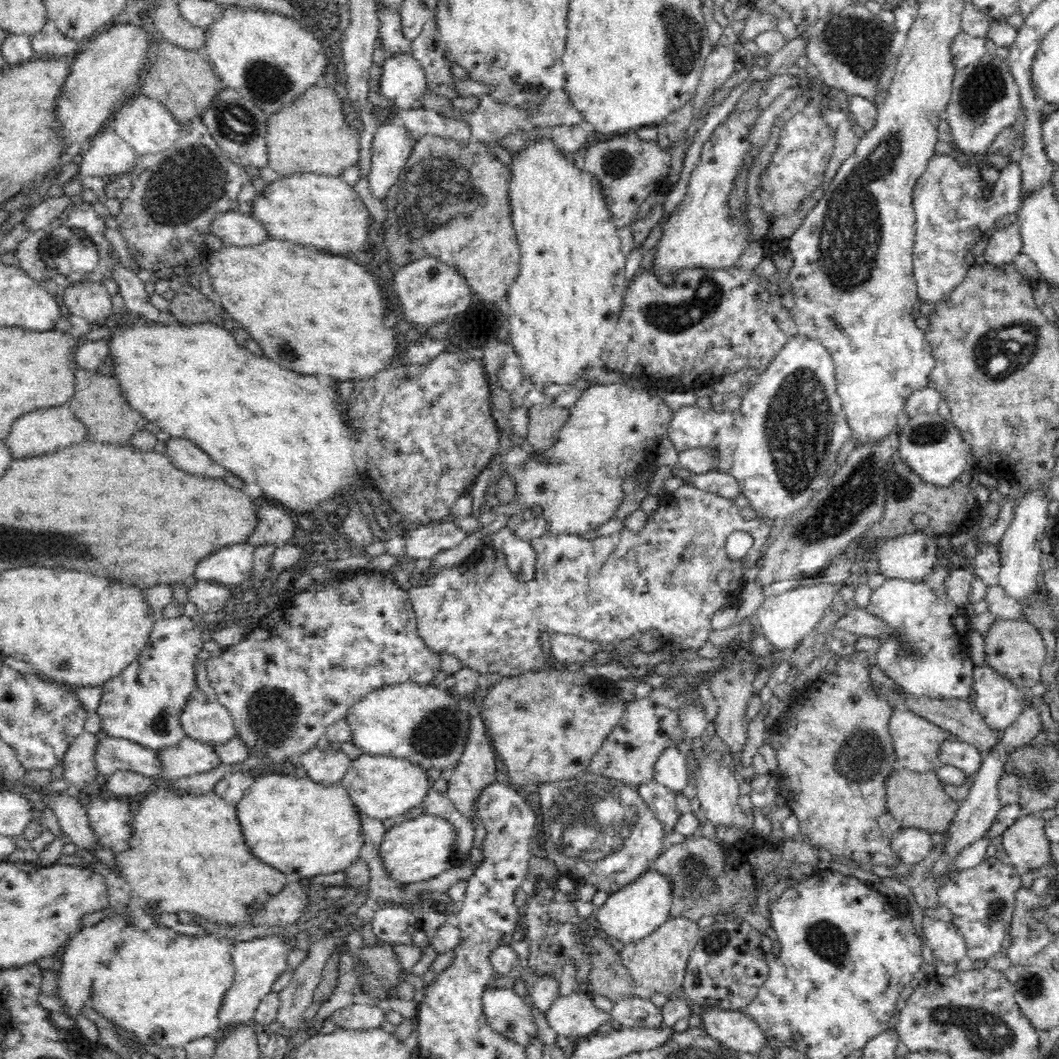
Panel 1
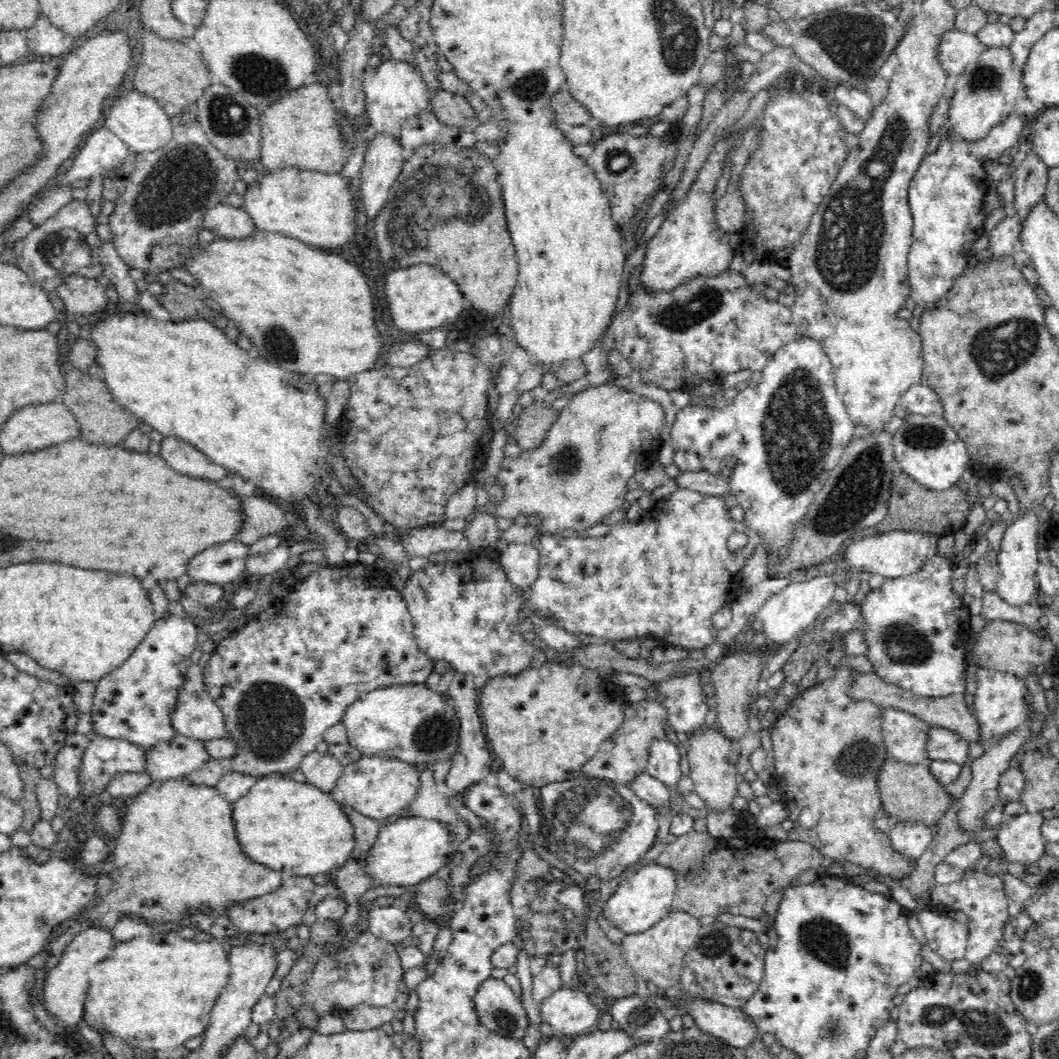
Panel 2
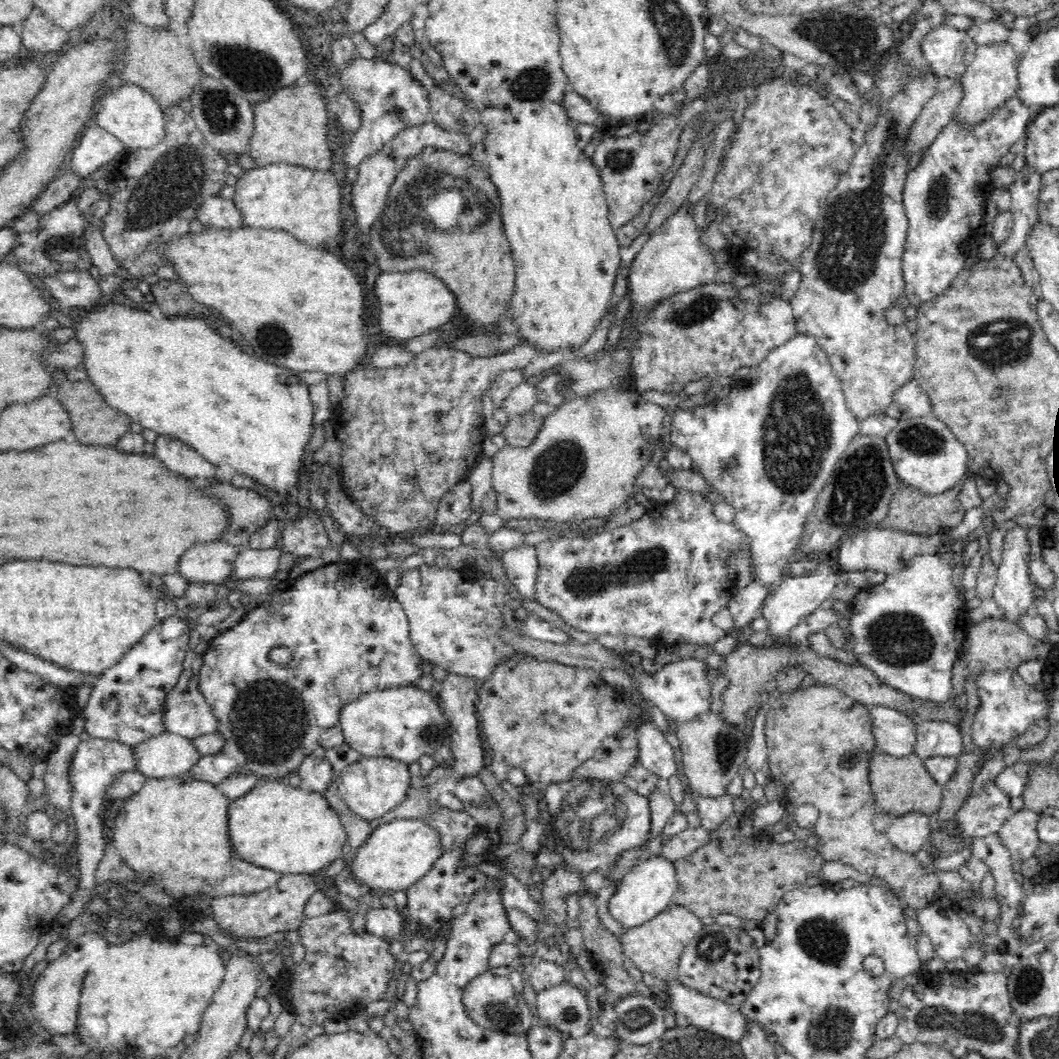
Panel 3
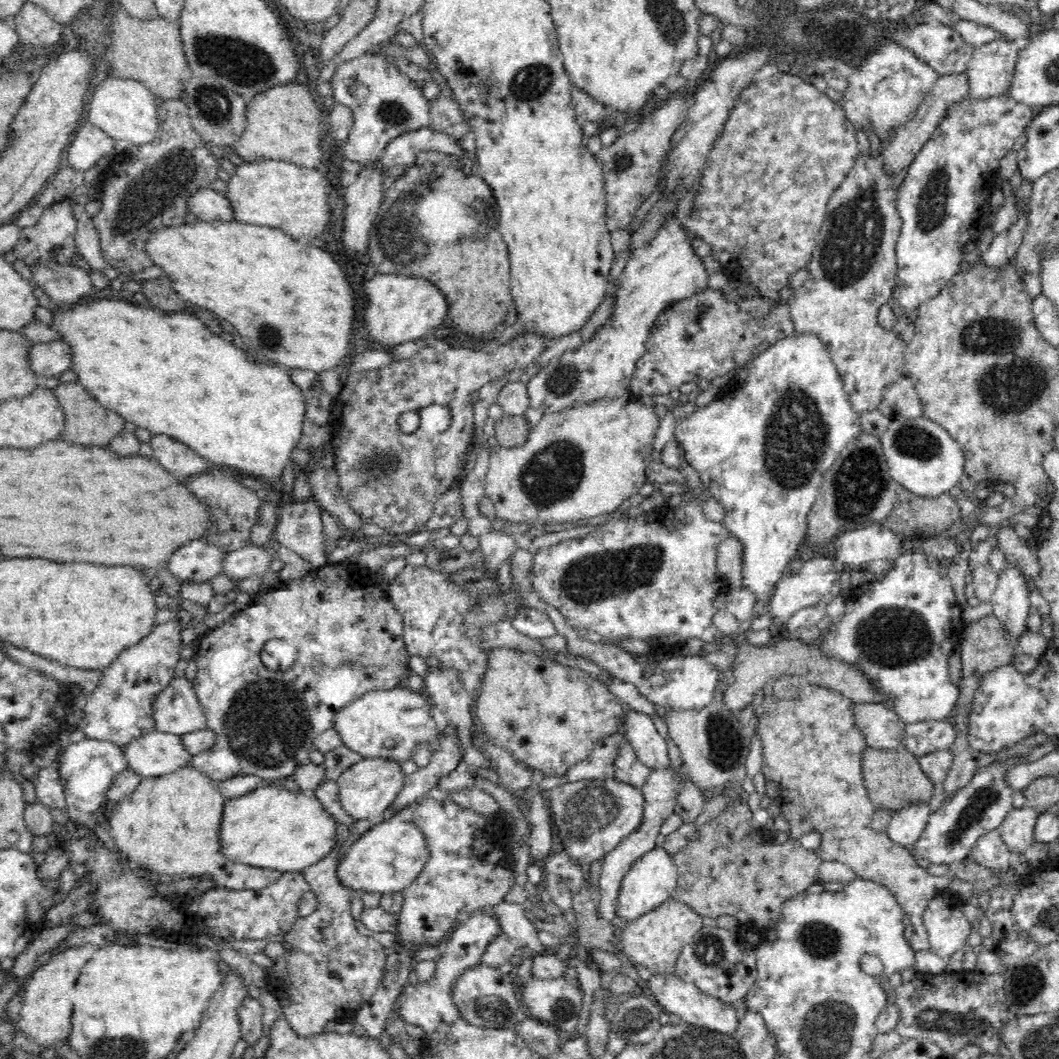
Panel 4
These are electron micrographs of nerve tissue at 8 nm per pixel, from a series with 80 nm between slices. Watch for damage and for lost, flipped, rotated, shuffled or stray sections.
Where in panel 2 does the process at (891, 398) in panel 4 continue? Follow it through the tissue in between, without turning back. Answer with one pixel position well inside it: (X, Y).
(920, 401)

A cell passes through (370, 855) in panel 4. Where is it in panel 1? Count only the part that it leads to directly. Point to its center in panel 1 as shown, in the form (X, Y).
(420, 849)

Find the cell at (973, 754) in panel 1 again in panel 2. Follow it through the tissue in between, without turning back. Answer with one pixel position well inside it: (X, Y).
(943, 746)

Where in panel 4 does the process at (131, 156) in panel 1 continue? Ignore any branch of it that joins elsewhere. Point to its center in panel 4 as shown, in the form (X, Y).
(90, 147)

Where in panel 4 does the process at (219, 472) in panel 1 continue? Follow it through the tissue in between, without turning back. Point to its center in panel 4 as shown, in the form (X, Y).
(175, 457)

